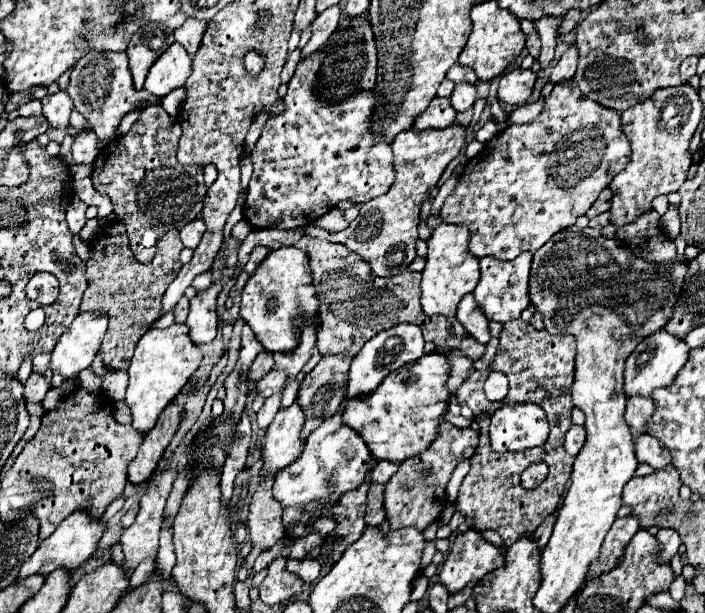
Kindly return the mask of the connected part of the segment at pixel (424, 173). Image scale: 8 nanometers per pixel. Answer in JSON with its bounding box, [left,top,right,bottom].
[305,124,465,278]

